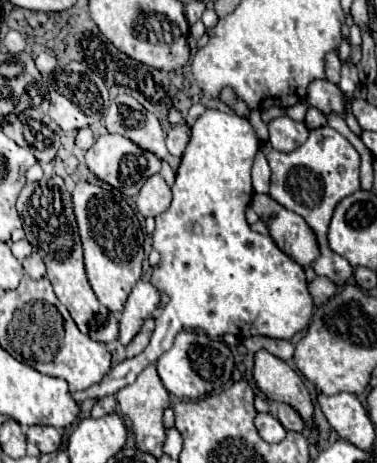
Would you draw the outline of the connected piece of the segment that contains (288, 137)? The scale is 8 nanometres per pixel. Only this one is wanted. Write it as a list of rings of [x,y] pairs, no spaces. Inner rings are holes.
[[[287,114],[273,118],[267,124],[267,128],[269,128],[269,142],[279,152],[291,152],[291,150],[299,148],[307,140],[307,134],[309,134],[309,130],[303,122],[297,122],[293,118],[289,118]]]

